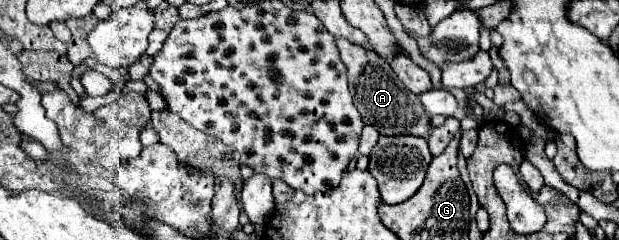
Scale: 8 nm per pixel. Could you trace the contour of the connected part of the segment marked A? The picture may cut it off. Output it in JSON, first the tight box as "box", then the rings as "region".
{"box":[336,39,430,137],"region":[[[336,39],[340,59],[348,69],[348,87],[354,97],[354,105],[362,115],[366,125],[374,125],[380,135],[418,135],[426,137],[430,133],[430,117],[416,95],[412,95],[404,83],[396,77],[390,63],[370,49],[364,49],[348,39]]]}

